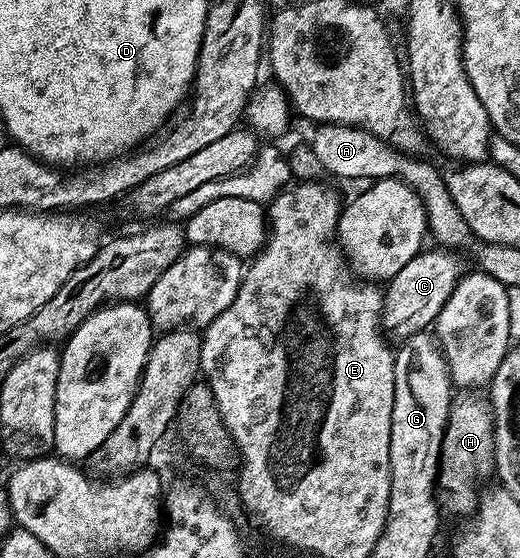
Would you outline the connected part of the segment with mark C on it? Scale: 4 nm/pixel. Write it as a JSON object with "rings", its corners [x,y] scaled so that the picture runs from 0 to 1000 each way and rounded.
{"rings":[[[852,446],[835,448],[808,450],[787,475],[779,475],[779,482],[771,482],[771,489],[758,493],[742,509],[733,586],[754,609],[773,611],[804,593],[821,593],[844,566],[856,539],[863,539],[863,525],[871,525],[883,509],[887,484],[871,461],[875,457]]]}

